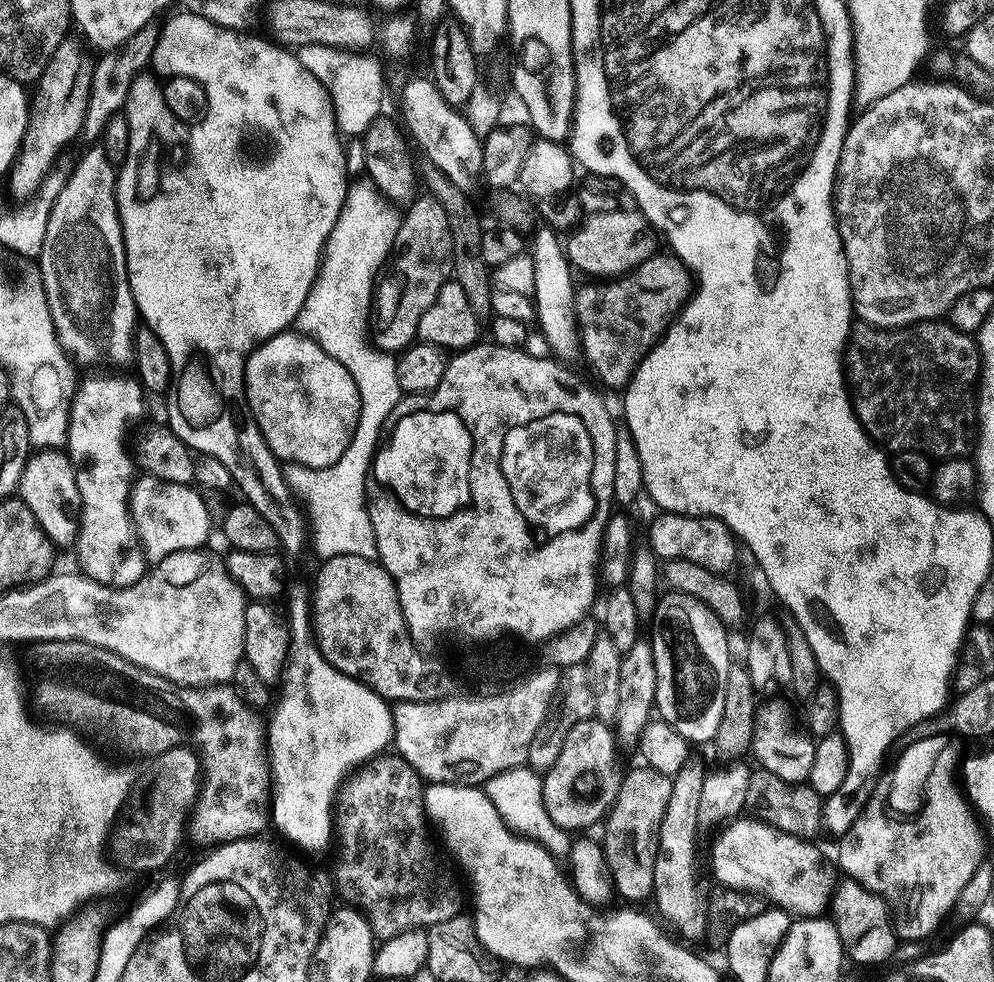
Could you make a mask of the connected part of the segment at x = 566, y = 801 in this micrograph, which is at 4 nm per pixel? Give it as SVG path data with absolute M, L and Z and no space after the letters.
M597 718L584 720L573 726L570 731L570 746L574 755L570 760L575 767L565 774L563 780L548 780L544 791L544 805L548 813L554 818L554 826L558 826L569 834L580 834L591 824L596 824L609 815L610 809L616 802L616 795L620 793L622 775L620 776L620 760L616 757L616 736L609 725Z

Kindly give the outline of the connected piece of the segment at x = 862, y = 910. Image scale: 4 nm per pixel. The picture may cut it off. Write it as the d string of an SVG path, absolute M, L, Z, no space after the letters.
M843 879L834 896L834 923L842 938L847 959L856 964L884 964L898 952L898 933L890 915L890 905L878 894L866 890L856 880Z

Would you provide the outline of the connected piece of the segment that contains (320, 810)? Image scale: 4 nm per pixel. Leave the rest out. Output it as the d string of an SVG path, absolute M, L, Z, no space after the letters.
M307 607L298 608L292 614L290 619L290 649L289 663L291 664L291 672L293 676L292 685L288 688L288 693L281 698L276 704L276 709L272 712L271 720L266 726L266 747L270 759L270 772L274 783L274 791L270 796L270 818L276 824L277 828L285 834L285 836L293 840L300 848L305 848L308 852L320 852L328 843L333 843L334 840L334 801L337 799L338 793L346 779L353 770L360 767L362 764L367 764L369 760L387 753L390 745L394 740L392 730L392 709L389 701L383 700L373 688L367 688L366 685L355 680L352 676L342 674L334 666L330 666L330 662L326 662L326 658L320 652L320 647L316 645L314 633L310 623L310 612Z

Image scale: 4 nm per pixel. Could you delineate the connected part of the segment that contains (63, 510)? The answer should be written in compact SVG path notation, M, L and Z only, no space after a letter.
M42 450L29 455L24 472L20 475L18 496L21 496L23 507L29 508L38 518L42 530L56 545L57 549L71 549L80 535L80 491L76 481L76 466L72 463L67 451L56 450L54 455L46 456Z

